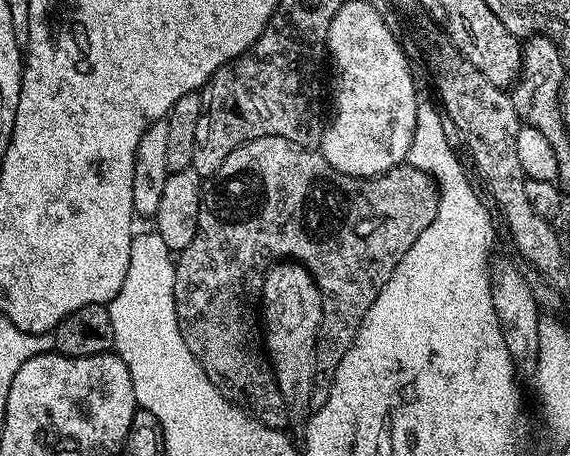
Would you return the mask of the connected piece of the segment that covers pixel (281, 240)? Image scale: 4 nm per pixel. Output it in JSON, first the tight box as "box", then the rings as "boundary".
{"box":[175,137,439,427],"boundary":[[[259,137],[255,141],[244,143],[243,146],[233,150],[223,161],[223,165],[219,165],[217,172],[204,180],[199,201],[199,225],[195,233],[195,241],[191,241],[191,245],[187,245],[187,249],[179,252],[175,259],[177,264],[175,269],[175,313],[179,321],[179,329],[183,333],[183,341],[187,341],[187,349],[191,349],[191,353],[199,361],[203,373],[207,373],[211,385],[215,385],[215,389],[219,389],[219,393],[223,393],[223,397],[227,397],[235,406],[248,411],[254,419],[266,423],[268,427],[277,427],[286,422],[286,409],[277,392],[270,364],[263,361],[261,355],[260,357],[253,355],[253,322],[256,324],[259,319],[262,283],[269,268],[278,261],[294,260],[301,263],[317,282],[319,293],[322,295],[322,321],[317,337],[317,365],[322,372],[332,373],[334,371],[339,365],[339,361],[343,361],[343,353],[347,353],[347,349],[351,349],[359,325],[363,321],[363,317],[367,317],[367,309],[371,309],[371,305],[375,305],[375,297],[379,297],[383,285],[387,285],[391,273],[395,273],[399,261],[403,261],[407,249],[411,249],[411,245],[415,245],[415,241],[419,241],[419,233],[423,233],[423,229],[427,229],[427,225],[431,225],[431,221],[435,217],[439,187],[438,184],[433,184],[433,179],[429,175],[432,174],[428,170],[402,165],[392,167],[390,171],[385,171],[381,175],[373,175],[370,179],[355,177],[347,173],[339,173],[339,169],[331,166],[321,155],[320,150],[296,147],[283,137]]]}

